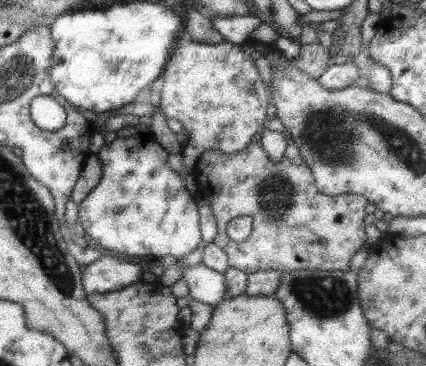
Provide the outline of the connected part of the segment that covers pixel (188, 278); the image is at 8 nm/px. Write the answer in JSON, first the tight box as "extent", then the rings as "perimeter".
{"extent":[181,264,225,309],"perimeter":[[[194,264],[194,266],[182,266],[181,279],[186,283],[188,296],[200,304],[208,304],[213,309],[225,299],[224,274],[210,270],[202,264]]]}

